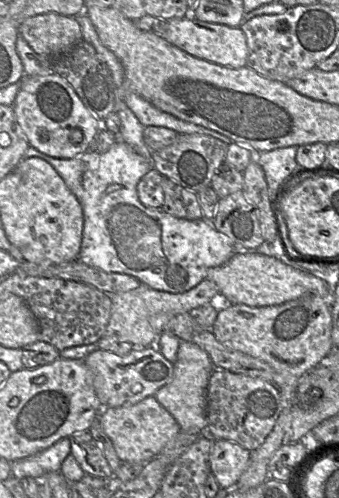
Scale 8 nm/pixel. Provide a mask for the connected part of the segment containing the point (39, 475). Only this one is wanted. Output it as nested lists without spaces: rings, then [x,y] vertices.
[[[61,438],[45,450],[11,462],[12,476],[19,480],[26,477],[42,480],[50,472],[59,472],[70,453],[71,439]]]

